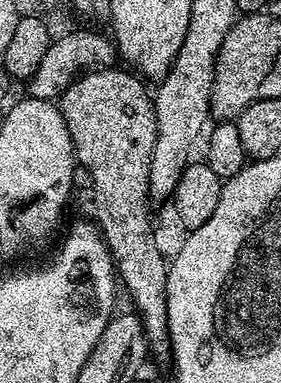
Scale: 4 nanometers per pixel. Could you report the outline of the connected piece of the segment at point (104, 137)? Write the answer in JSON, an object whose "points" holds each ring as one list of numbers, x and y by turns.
{"points":[[101,67,75,78,64,92,62,112,79,168,84,168,92,180,92,205,96,208,94,221,100,236,108,245,115,272,123,288,124,285,128,288,128,293,140,312,138,325,142,335,148,340,151,356,167,358,170,353,169,262,166,257,164,261,155,239,152,238,152,225,148,222,147,209,150,203,150,159,154,155,156,138,156,110,149,90,147,93,131,72,116,68]]}

